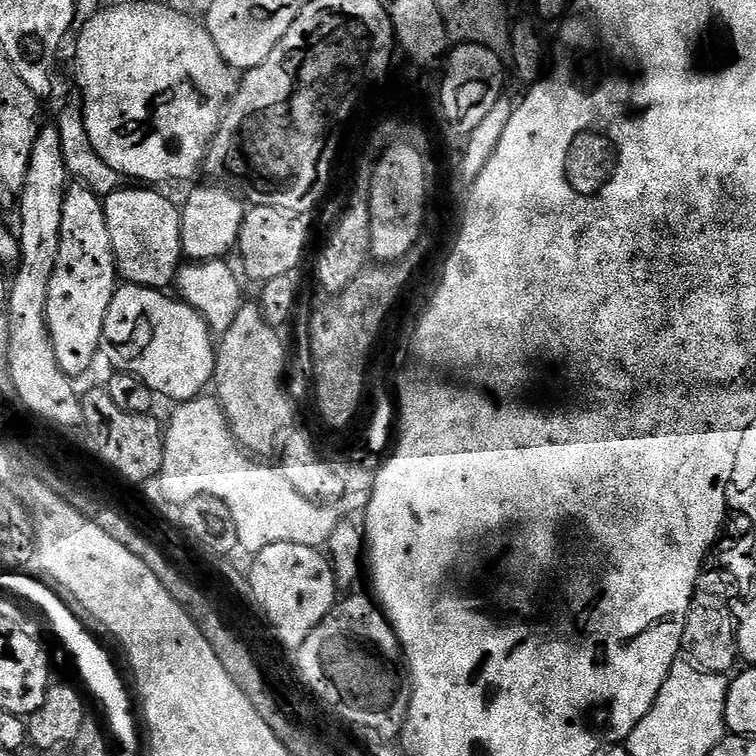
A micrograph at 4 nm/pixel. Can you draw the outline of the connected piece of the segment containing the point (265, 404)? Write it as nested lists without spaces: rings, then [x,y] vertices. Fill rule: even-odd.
[[[244,302],[230,322],[230,330],[219,337],[216,349],[214,389],[224,416],[240,447],[264,458],[277,451],[280,431],[292,424],[292,400],[284,393],[284,344],[280,336],[266,322],[259,303]]]

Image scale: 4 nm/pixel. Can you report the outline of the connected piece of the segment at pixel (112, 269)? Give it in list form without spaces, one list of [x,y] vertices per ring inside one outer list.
[[[84,183],[69,187],[62,206],[62,230],[58,246],[58,262],[50,278],[50,294],[46,298],[46,322],[54,342],[58,366],[68,376],[79,378],[88,372],[101,355],[106,310],[118,287],[114,246],[110,246],[110,230],[106,230],[106,214],[101,197]]]

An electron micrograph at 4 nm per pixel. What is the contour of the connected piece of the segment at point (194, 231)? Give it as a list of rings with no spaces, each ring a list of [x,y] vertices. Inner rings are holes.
[[[223,186],[196,188],[180,208],[180,250],[189,261],[219,260],[237,247],[246,211],[245,201]]]

